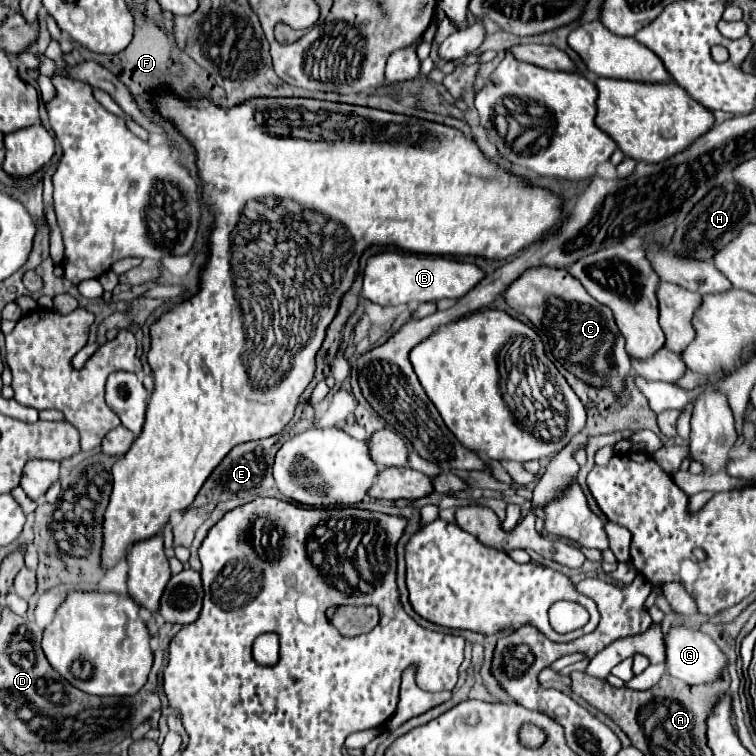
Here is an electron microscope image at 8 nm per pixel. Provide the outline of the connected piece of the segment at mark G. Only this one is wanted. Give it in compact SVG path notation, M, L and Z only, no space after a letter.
M682 623L670 627L670 631L664 635L664 645L666 645L666 671L688 685L702 685L716 681L726 665L726 655L706 633L690 629Z

